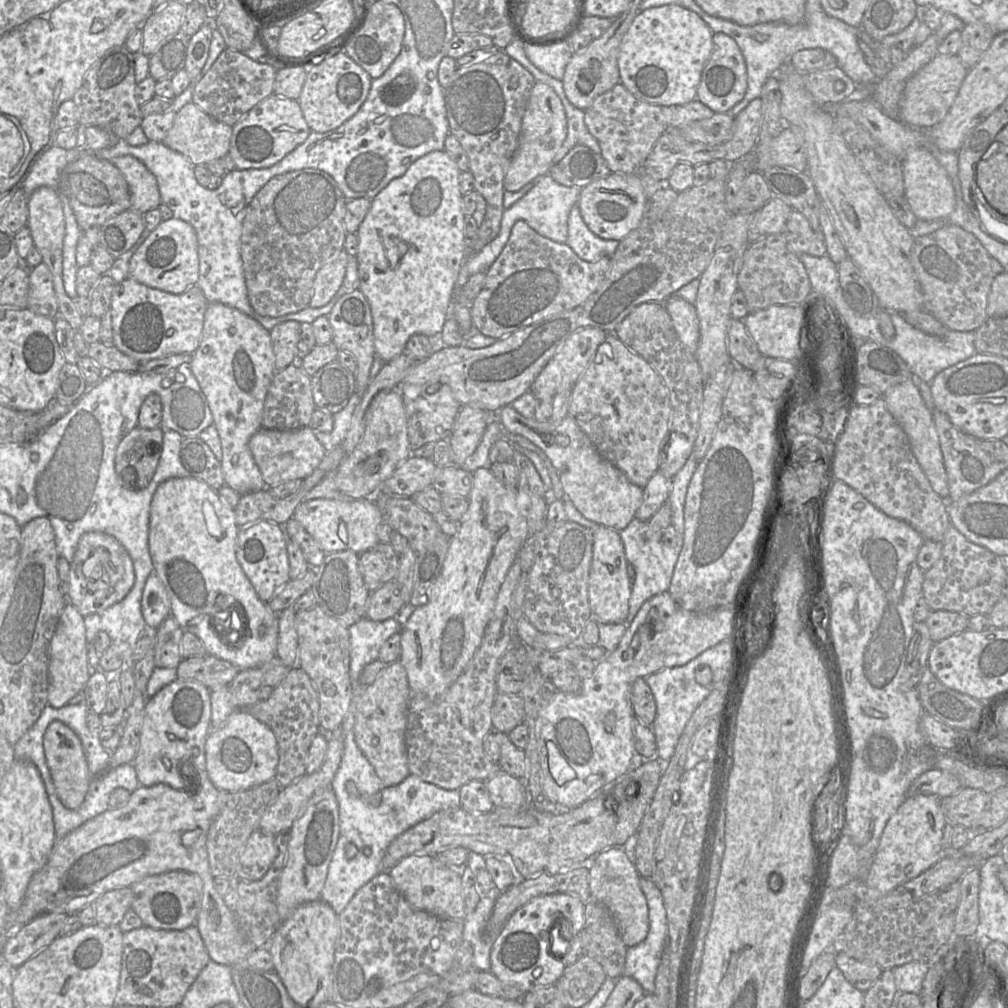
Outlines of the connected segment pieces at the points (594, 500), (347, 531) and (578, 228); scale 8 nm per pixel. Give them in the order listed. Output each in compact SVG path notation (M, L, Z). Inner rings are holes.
M511 405L504 406L496 415L502 423L505 432L527 438L547 455L557 470L565 494L570 498L582 516L598 525L614 529L618 532L628 526L643 502L643 488L631 483L622 471L599 455L589 438L580 429L572 416L568 415L559 422L549 420L538 422L535 418L525 418Z
M365 498L353 501L313 499L302 501L295 509L293 519L304 527L326 554L346 550L361 554L379 543L376 529L383 522L383 515L372 500Z
M574 205L568 217L566 244L582 260L596 263L603 257L610 257L619 241L603 239L594 234L585 224L578 205Z

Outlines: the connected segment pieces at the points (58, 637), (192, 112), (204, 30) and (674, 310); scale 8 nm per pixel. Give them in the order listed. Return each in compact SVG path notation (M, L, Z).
M67 603L58 620L49 647L48 704L61 708L76 694L82 692L92 670L87 657L87 639L84 617L70 603Z
M191 101L176 113L173 125L163 143L184 155L194 165L207 165L215 159L229 155L232 132L231 126L215 120Z
M208 21L189 39L184 69L191 79L200 74L207 61L212 33L213 23Z
M675 295L670 296L664 307L669 314L680 342L691 354L695 354L700 328L695 306Z

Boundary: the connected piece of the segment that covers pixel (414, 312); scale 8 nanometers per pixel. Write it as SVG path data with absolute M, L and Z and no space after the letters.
M433 151L413 162L404 175L393 179L374 199L371 207L359 226L356 235L358 237L358 262L359 290L366 297L373 321L374 347L376 356L384 363L396 358L403 353L408 339L414 334L422 334L429 338L437 339L442 332L443 326L450 316L451 301L455 292L455 283L460 269L467 259L468 241L465 237L465 219L463 195L460 190L459 177L461 171L456 163L444 151Z

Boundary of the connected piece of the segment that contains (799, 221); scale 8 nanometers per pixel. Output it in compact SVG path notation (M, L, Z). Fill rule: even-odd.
M791 210L783 234L787 248L798 257L801 254L820 257L826 254L826 243L820 231L812 229L809 221L798 211Z

